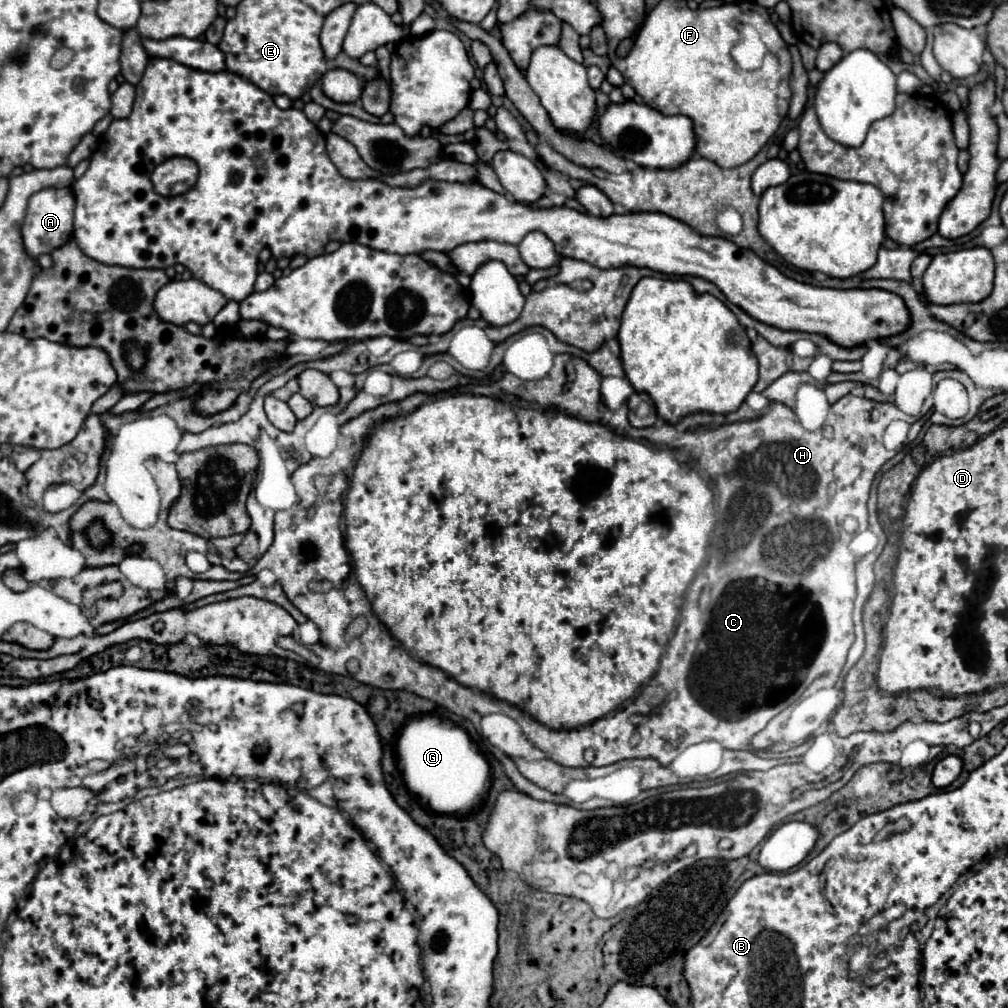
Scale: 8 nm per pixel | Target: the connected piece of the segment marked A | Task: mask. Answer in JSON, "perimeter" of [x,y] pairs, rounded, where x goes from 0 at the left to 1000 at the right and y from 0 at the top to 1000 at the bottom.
{"perimeter":[[[44,187],[36,190],[28,200],[28,212],[22,224],[22,236],[26,250],[34,256],[40,252],[48,252],[54,246],[65,242],[71,234],[71,220],[73,220],[73,192],[69,187]]]}

